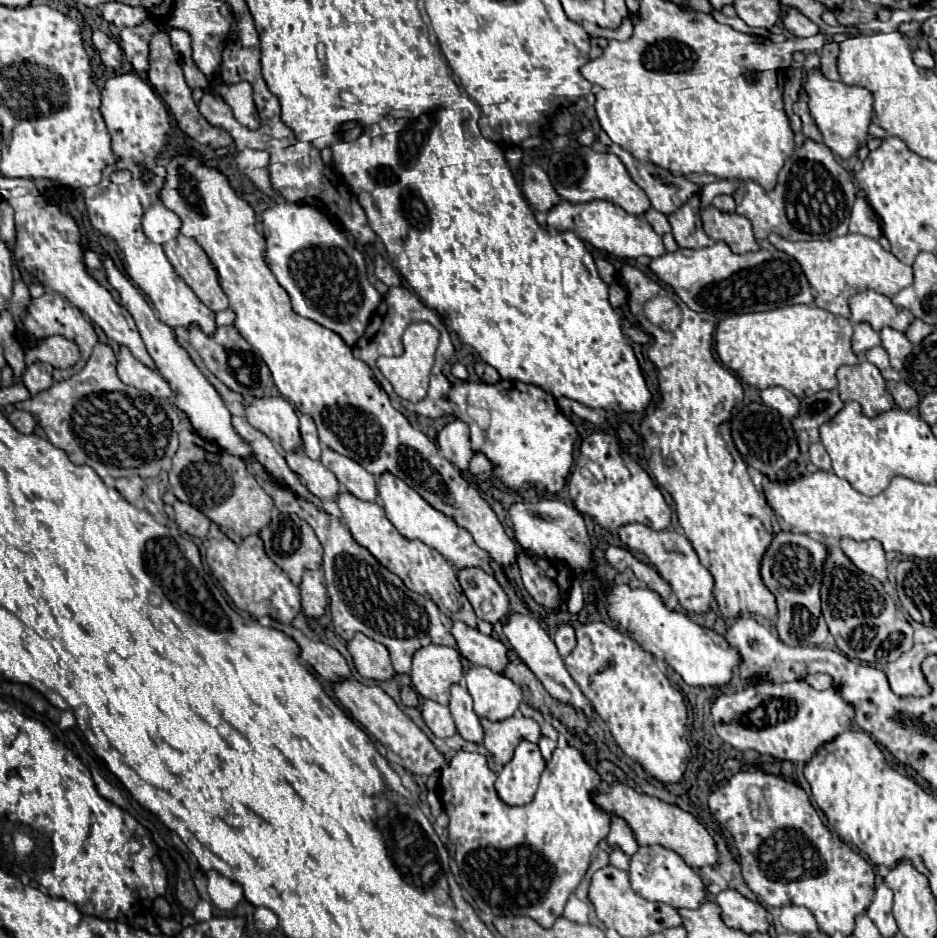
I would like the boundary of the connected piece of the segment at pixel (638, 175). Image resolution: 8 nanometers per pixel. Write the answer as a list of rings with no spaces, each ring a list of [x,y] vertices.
[[[618,144],[606,146],[606,152],[612,152],[622,160],[622,164],[630,172],[632,180],[650,198],[652,208],[662,214],[676,212],[698,190],[698,186],[692,184],[690,180],[686,180],[684,176],[672,174],[654,164],[644,164],[644,162],[636,160],[630,152],[620,148]]]

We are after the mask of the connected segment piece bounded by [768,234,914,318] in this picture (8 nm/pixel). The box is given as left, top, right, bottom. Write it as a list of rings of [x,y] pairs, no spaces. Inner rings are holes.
[[[770,234],[768,242],[776,248],[792,256],[800,266],[802,272],[814,290],[816,302],[822,308],[828,308],[840,316],[850,316],[848,298],[864,292],[874,290],[884,296],[894,296],[902,288],[910,286],[914,280],[914,272],[910,266],[902,264],[892,252],[886,252],[876,240],[870,240],[862,234],[846,234],[832,240],[814,240],[814,242],[790,242],[778,234]]]

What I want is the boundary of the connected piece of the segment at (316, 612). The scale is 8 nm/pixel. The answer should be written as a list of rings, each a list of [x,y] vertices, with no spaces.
[[[320,570],[306,572],[300,584],[300,592],[302,592],[302,612],[310,618],[320,618],[328,604],[324,574]]]

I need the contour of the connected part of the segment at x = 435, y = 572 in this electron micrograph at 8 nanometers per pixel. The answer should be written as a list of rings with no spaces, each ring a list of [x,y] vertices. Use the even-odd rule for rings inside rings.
[[[342,492],[338,496],[338,506],[342,510],[342,520],[350,528],[354,540],[360,546],[368,548],[370,554],[382,566],[386,566],[390,572],[400,576],[402,582],[410,590],[422,594],[424,598],[434,600],[436,606],[440,608],[440,612],[446,614],[450,620],[460,620],[460,622],[466,622],[468,626],[476,628],[478,618],[476,618],[466,594],[460,588],[458,570],[452,564],[446,564],[446,560],[442,560],[442,556],[438,556],[438,552],[434,552],[434,548],[422,544],[420,540],[406,540],[394,528],[394,524],[386,518],[384,508],[378,502],[364,502],[364,500],[358,500],[356,496],[352,496],[350,492]]]

